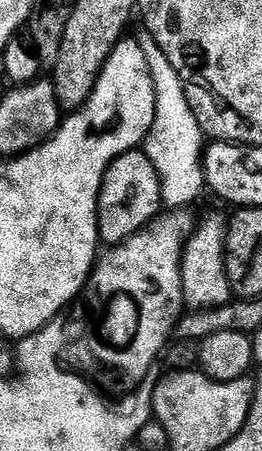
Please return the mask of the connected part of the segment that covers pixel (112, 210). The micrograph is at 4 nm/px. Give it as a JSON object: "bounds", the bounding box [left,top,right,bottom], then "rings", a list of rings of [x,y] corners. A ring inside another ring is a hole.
{"bounds":[98,149,164,245],"rings":[[[135,149],[116,157],[116,161],[110,163],[106,176],[102,178],[102,192],[98,198],[99,240],[106,245],[117,245],[137,235],[163,210],[162,194],[164,194],[164,188],[145,150]]]}

